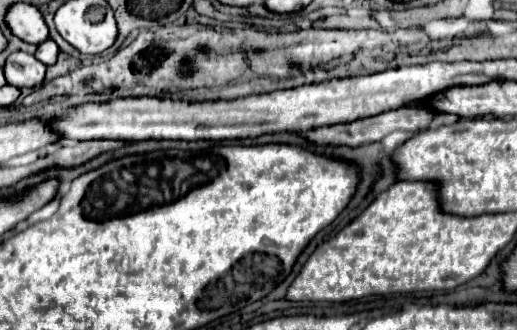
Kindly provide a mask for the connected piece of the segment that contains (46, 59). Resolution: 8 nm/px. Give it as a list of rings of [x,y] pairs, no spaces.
[[[48,38],[48,40],[44,40],[42,44],[38,44],[38,50],[36,50],[34,56],[36,56],[40,62],[44,62],[46,66],[50,66],[50,64],[56,62],[58,52],[60,52],[60,48],[56,46],[56,42]]]

